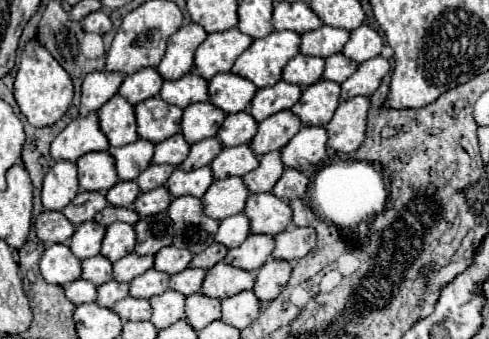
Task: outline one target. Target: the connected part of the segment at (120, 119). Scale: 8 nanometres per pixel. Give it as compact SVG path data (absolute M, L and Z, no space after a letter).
M120 94L112 96L100 110L100 128L108 136L110 146L126 146L130 142L136 142L138 136L138 126L136 126L136 112L126 98Z

